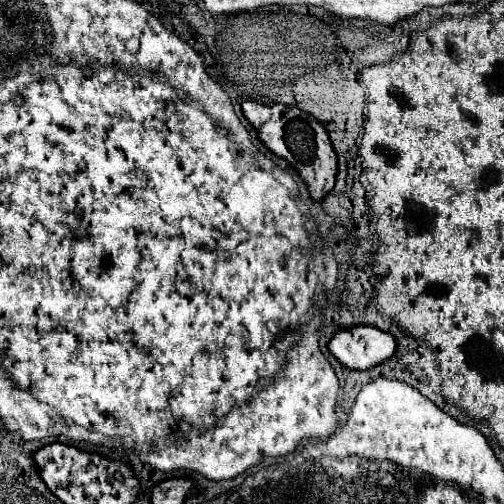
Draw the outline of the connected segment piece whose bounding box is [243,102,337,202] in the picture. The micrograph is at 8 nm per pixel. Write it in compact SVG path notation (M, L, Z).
M243 102L243 114L249 124L259 132L259 140L279 158L293 164L293 170L303 178L309 194L315 202L321 202L335 184L337 176L337 156L329 142L327 130L307 112L283 104L263 106L257 102Z

